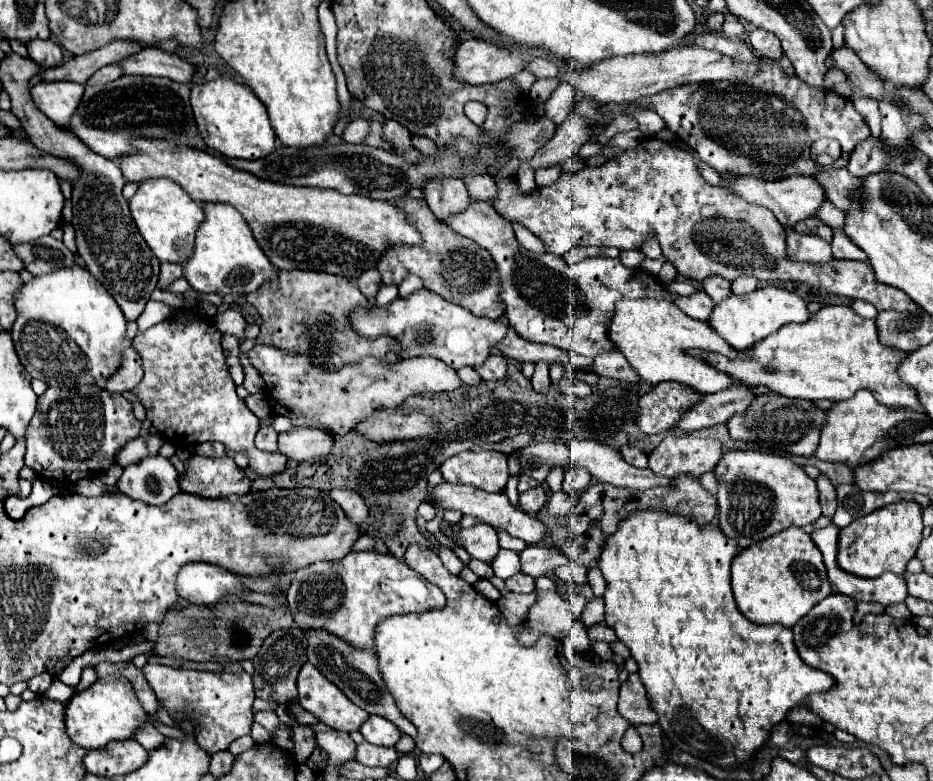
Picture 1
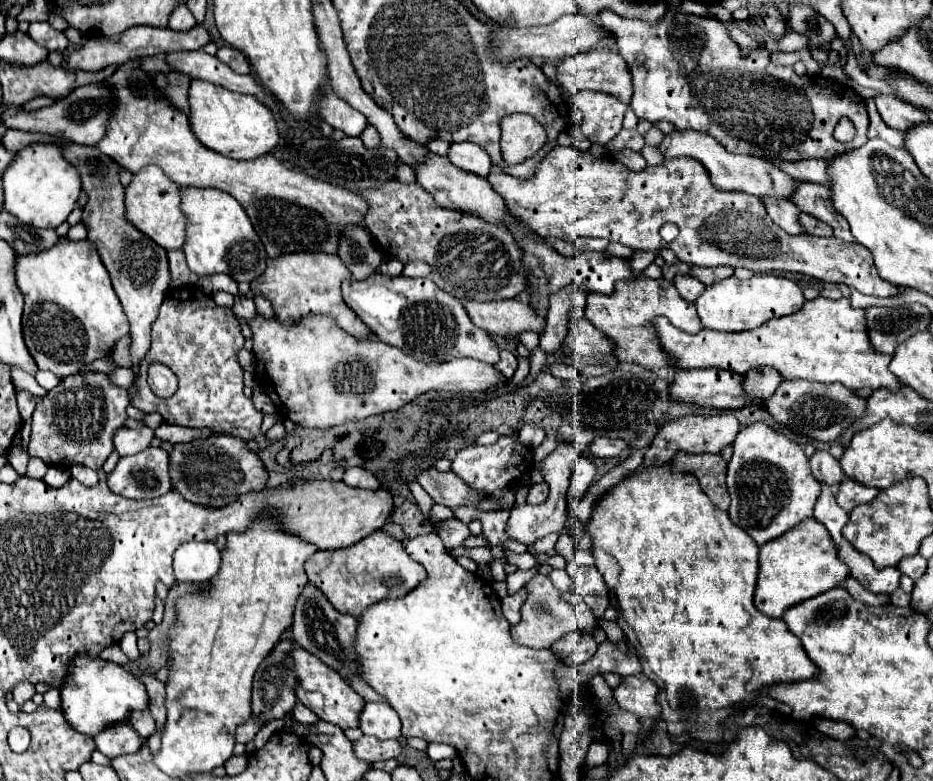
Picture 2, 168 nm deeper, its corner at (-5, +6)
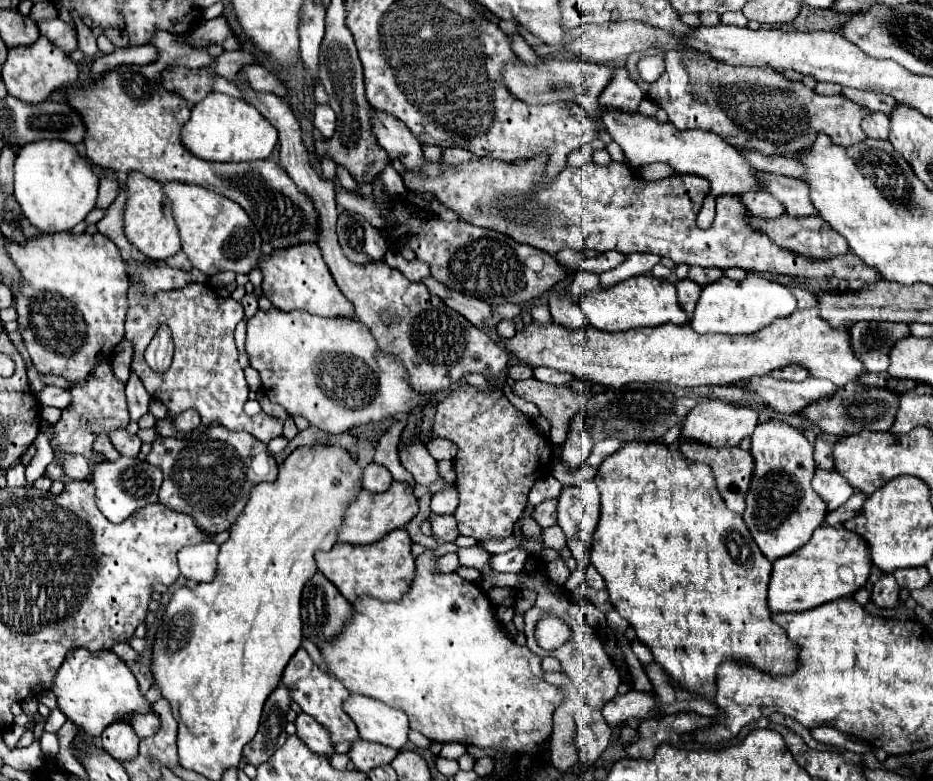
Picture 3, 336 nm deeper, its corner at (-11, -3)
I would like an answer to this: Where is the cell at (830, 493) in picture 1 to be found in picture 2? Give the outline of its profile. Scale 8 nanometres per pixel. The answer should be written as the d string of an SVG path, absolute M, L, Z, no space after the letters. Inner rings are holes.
M817 450L811 458L809 458L809 466L813 476L819 482L829 482L829 486L839 484L843 480L843 470L839 466L839 462L825 450Z

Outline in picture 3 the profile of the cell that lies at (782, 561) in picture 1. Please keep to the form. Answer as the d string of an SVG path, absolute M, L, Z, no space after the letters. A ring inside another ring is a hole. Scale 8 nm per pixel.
M821 525L815 529L815 535L799 551L773 561L773 575L769 581L769 611L807 611L823 603L849 597L861 589L869 577L871 559L867 543L847 531L835 529L831 525Z

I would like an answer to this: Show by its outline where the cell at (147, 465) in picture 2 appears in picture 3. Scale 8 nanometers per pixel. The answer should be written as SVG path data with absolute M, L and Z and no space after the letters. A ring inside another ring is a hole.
M119 457L115 463L101 461L93 469L93 485L97 489L97 507L111 521L121 523L137 509L159 501L159 489L163 481L163 471L133 457Z

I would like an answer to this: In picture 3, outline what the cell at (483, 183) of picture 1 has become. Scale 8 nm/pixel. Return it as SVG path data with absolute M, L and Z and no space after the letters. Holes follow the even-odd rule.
M449 147L443 151L443 161L449 163L449 165L459 165L459 163L469 163L469 161L475 161L479 159L477 155L473 155L471 151L467 149L457 149L457 147Z

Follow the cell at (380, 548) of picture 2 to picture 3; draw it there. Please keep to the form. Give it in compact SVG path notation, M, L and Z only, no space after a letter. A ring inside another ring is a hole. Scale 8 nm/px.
M395 529L381 541L371 545L335 545L331 551L315 553L317 571L325 575L339 593L355 605L361 597L373 597L379 601L403 599L415 579L415 559L411 555L411 541L403 529Z

